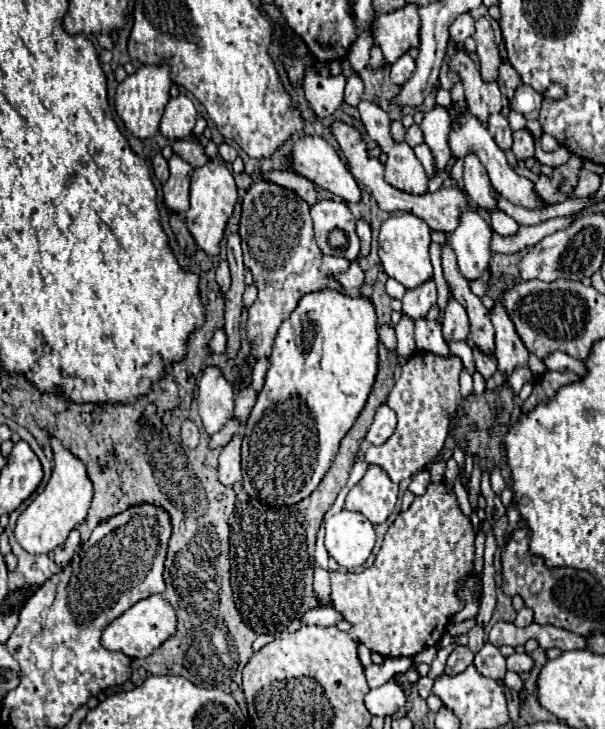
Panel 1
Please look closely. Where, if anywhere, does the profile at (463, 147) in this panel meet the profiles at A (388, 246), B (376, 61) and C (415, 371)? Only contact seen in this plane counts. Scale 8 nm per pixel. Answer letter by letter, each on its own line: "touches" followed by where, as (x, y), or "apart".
A: apart
B: apart
C: apart

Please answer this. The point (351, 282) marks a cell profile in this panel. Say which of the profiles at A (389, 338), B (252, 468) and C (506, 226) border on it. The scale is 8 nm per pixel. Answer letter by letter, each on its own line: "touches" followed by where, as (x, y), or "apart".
A: apart
B: touches (350, 295)
C: apart

